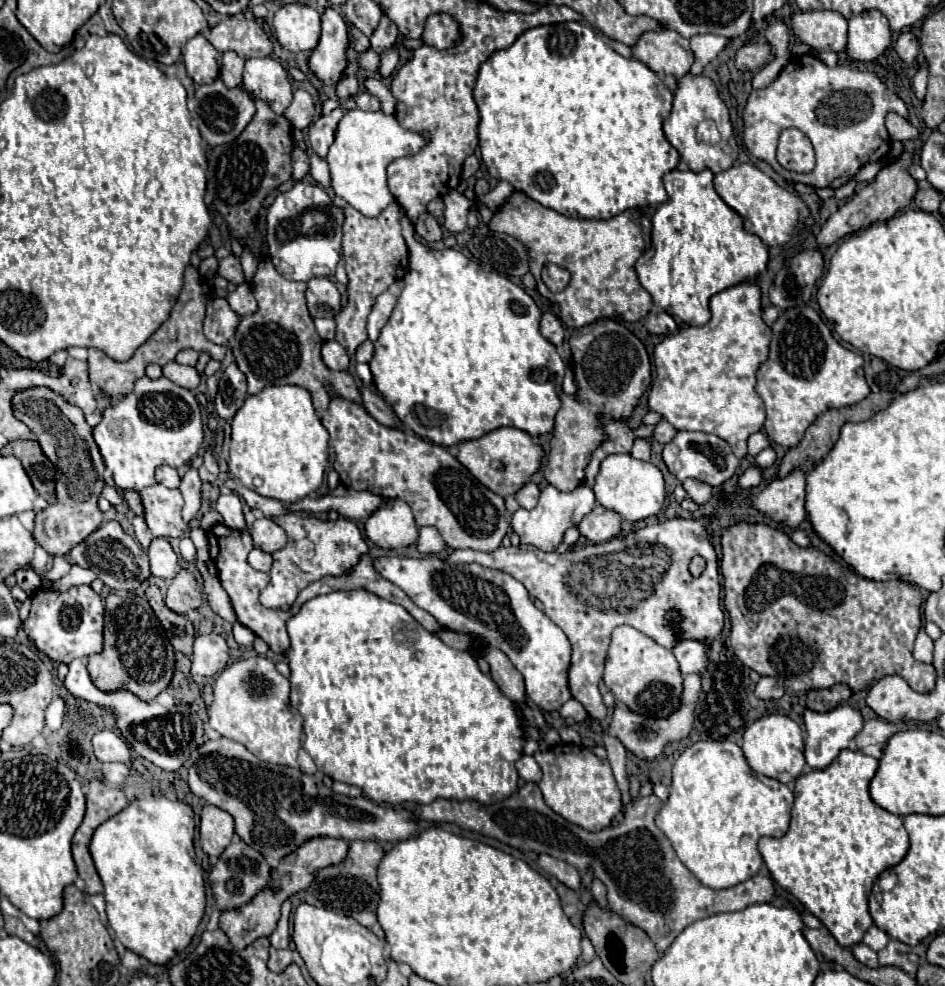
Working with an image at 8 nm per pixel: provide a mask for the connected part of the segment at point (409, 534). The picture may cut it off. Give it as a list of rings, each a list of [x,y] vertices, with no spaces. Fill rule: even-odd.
[[[389,498],[367,518],[365,534],[381,548],[411,546],[417,542],[417,524],[405,500]]]

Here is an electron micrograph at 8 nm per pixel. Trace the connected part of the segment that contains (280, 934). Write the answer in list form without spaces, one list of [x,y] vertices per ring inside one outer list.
[[[287,900],[287,902],[281,906],[281,918],[279,918],[277,930],[269,936],[273,948],[287,948],[289,942],[291,942],[291,940],[289,940],[289,912],[291,912],[291,902]]]

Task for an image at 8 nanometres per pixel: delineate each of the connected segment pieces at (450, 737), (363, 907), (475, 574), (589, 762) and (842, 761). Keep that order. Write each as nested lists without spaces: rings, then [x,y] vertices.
[[[351,590],[351,592],[331,592],[325,596],[317,596],[303,604],[301,612],[291,616],[287,620],[287,632],[291,638],[291,646],[287,652],[287,662],[291,668],[291,706],[299,710],[303,716],[303,730],[305,730],[305,742],[303,748],[313,758],[319,772],[331,776],[333,780],[353,784],[363,790],[365,796],[369,796],[373,802],[381,804],[403,804],[403,802],[417,802],[417,804],[431,804],[437,798],[447,800],[475,800],[479,804],[495,804],[497,800],[505,800],[505,796],[511,796],[511,792],[517,790],[519,776],[515,770],[517,758],[523,754],[523,728],[521,720],[517,716],[515,704],[501,694],[497,684],[489,674],[483,674],[477,666],[477,660],[463,650],[455,650],[447,646],[437,634],[427,632],[409,616],[409,612],[393,602],[381,600],[379,596],[367,592],[367,590]]]
[[[353,840],[349,842],[349,854],[341,864],[323,868],[317,872],[313,884],[305,890],[305,902],[327,908],[331,912],[351,916],[361,926],[369,928],[377,938],[385,938],[379,922],[377,922],[377,904],[379,904],[379,884],[377,884],[377,866],[383,858],[383,848],[373,840]]]
[[[381,556],[373,560],[377,572],[397,584],[419,608],[427,610],[441,628],[469,634],[489,646],[503,650],[523,674],[527,696],[545,712],[559,710],[569,698],[567,670],[571,644],[563,630],[551,622],[529,598],[527,588],[503,570],[481,564],[449,564],[445,558],[399,558]]]
[[[557,744],[547,752],[535,752],[533,758],[543,772],[543,778],[537,786],[543,792],[545,804],[549,804],[549,808],[553,808],[557,814],[565,816],[565,820],[589,832],[599,832],[607,828],[621,812],[621,790],[613,778],[611,766],[607,760],[597,758],[591,748]]]
[[[843,750],[829,768],[801,774],[795,780],[795,804],[791,810],[791,824],[787,834],[781,838],[763,836],[759,840],[759,852],[767,870],[771,872],[771,878],[781,888],[789,890],[813,916],[817,916],[845,948],[859,944],[865,932],[873,926],[867,896],[875,880],[887,868],[897,866],[909,850],[909,836],[903,828],[903,818],[879,808],[869,796],[869,782],[875,772],[875,758],[869,758],[861,752]]]

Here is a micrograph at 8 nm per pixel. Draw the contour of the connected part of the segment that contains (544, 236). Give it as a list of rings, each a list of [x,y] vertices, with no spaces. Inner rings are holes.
[[[513,192],[507,202],[501,204],[493,214],[489,228],[515,236],[529,248],[531,274],[537,280],[537,290],[547,300],[559,304],[561,320],[569,328],[581,328],[601,318],[637,322],[649,314],[653,300],[637,280],[635,262],[651,246],[653,226],[649,220],[641,218],[637,210],[625,210],[609,220],[567,218],[551,208],[537,204],[523,192]],[[547,262],[557,264],[571,274],[571,280],[563,292],[553,294],[543,284],[541,270]]]

